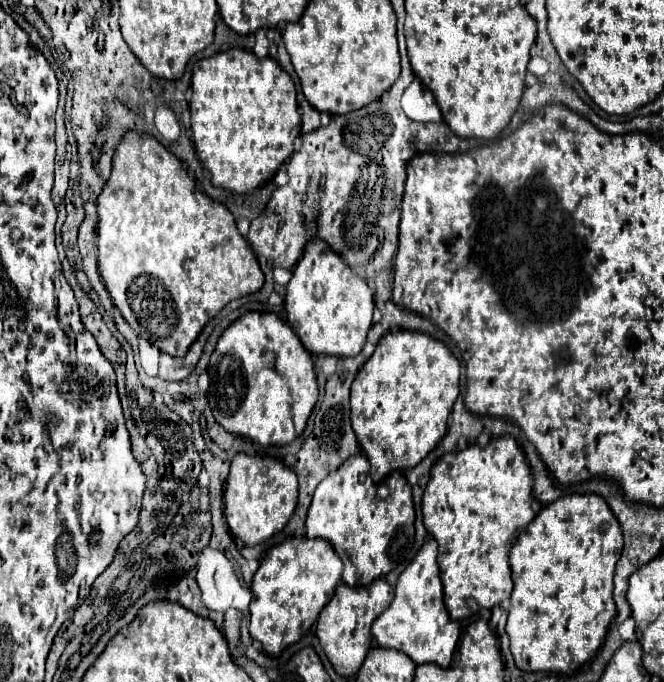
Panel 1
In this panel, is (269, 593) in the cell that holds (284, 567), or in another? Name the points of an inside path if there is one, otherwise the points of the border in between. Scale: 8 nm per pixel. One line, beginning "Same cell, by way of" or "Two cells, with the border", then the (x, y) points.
Same cell, by way of (273, 584)

